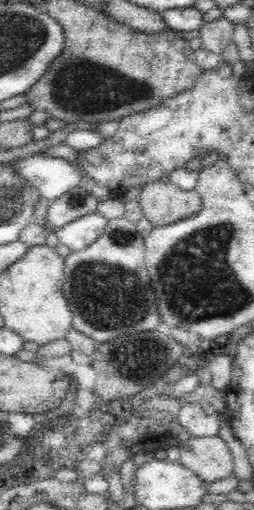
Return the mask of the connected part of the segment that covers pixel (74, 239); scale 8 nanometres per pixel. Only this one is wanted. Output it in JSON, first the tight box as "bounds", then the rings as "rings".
{"bounds":[54,212,106,252],"rings":[[[94,212],[76,218],[76,220],[62,226],[61,229],[54,231],[59,244],[68,247],[70,252],[77,252],[86,249],[98,239],[106,222],[106,217]]]}

